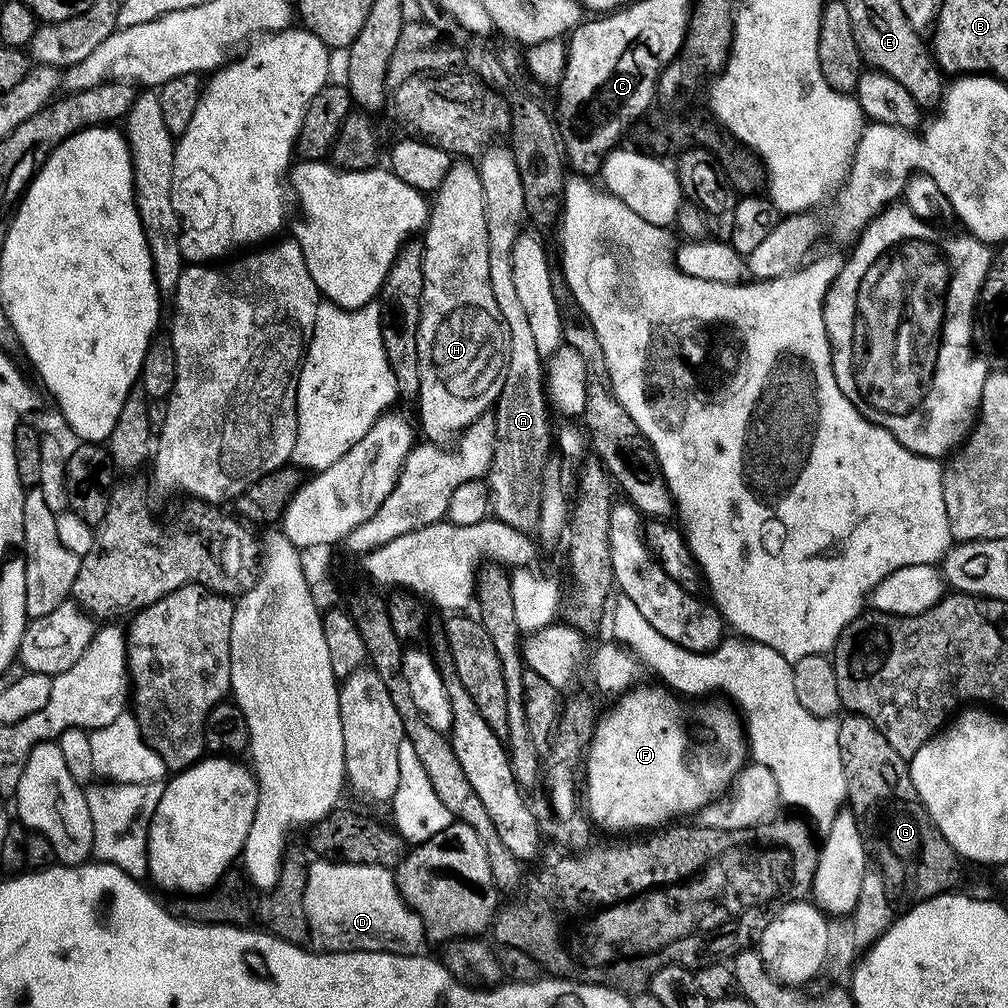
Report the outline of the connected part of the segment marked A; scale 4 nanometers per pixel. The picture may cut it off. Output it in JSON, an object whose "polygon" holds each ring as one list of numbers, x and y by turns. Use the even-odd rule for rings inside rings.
{"polygon":[[489,147,479,157,478,171,482,178,482,194,486,198,486,230,490,238,490,286,494,289,494,299,498,301,498,310,502,310,502,318,506,318,506,326,510,326,510,358,506,370,506,382,494,405,496,421,496,449,492,459,492,467,486,477,490,489,490,508,495,519,508,524,525,534,532,534,540,527,540,501,545,491,544,463,548,460,548,447,553,447,554,436,548,433,549,403,546,401,546,364,538,354,538,346,530,331,530,321,521,305,516,287,514,287,514,242,522,234,520,228,526,221,524,210,524,187,518,174,518,166,512,157,511,147]]}

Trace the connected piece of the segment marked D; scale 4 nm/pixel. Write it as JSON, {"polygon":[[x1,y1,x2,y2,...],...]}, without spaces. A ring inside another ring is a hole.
{"polygon":[[313,859,308,865,304,904,311,943,316,943,313,945,321,952,393,952,415,956,425,951,422,918,402,898,393,869,383,864]]}

